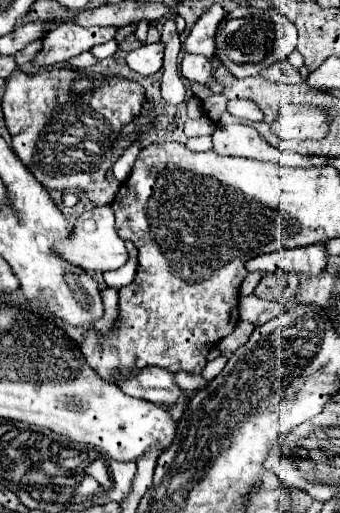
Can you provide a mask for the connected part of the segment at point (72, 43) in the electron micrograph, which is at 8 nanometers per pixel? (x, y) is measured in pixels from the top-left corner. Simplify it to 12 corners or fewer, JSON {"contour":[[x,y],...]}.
{"contour":[[61,21],[43,37],[33,63],[67,63],[111,41],[117,27]]}

